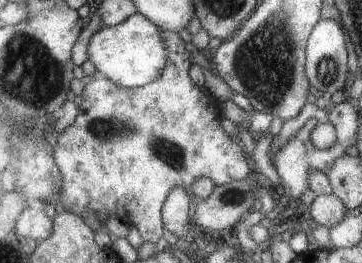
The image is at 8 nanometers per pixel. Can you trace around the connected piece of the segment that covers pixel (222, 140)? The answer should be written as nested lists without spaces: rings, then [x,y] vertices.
[[[163,31],[163,37],[169,48],[169,61],[167,62],[167,67],[164,69],[163,75],[158,80],[146,86],[136,88],[123,87],[106,76],[97,75],[93,81],[90,81],[84,86],[81,95],[82,102],[80,106],[78,106],[75,121],[59,136],[54,149],[55,161],[58,163],[63,174],[63,189],[61,190],[60,201],[66,210],[83,216],[84,218],[93,215],[99,224],[113,216],[120,217],[124,222],[138,228],[144,242],[151,243],[158,242],[158,240],[162,238],[162,234],[164,234],[165,222],[163,219],[163,208],[168,195],[170,195],[176,187],[182,187],[188,192],[192,192],[195,182],[198,180],[210,179],[218,186],[243,179],[249,173],[244,150],[238,146],[236,139],[228,136],[226,130],[222,128],[220,102],[215,99],[214,96],[210,95],[203,86],[196,86],[196,84],[192,82],[192,78],[190,78],[192,54],[189,46],[176,31]]]

